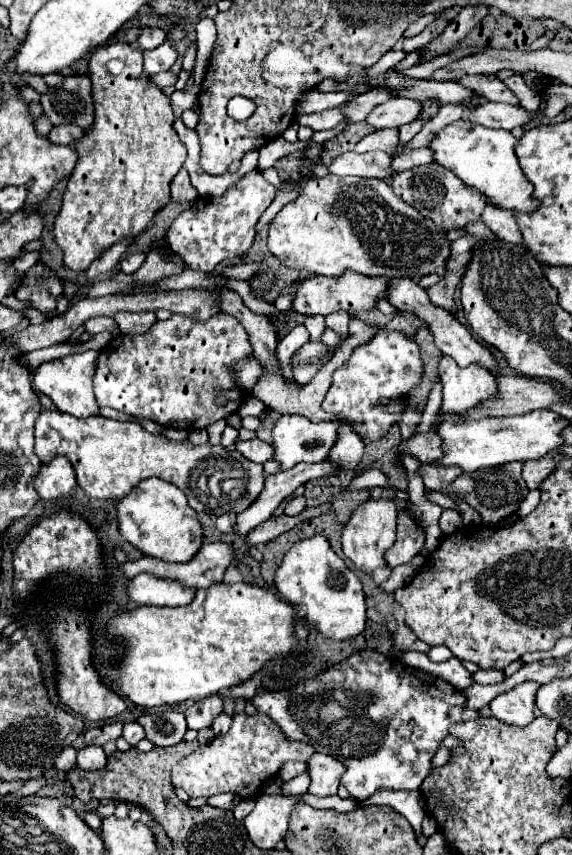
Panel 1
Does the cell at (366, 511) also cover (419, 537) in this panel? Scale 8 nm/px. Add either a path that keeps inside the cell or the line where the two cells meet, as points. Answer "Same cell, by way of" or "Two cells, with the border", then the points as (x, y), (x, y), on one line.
Two cells, with the border (386, 565), (384, 555), (385, 552), (389, 551), (389, 548), (392, 548), (393, 544), (395, 543), (399, 511)

